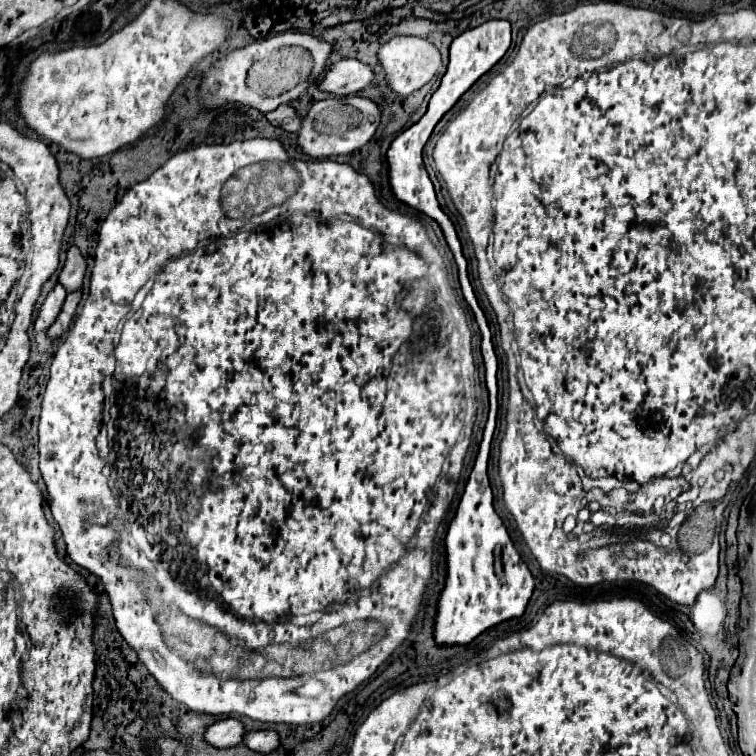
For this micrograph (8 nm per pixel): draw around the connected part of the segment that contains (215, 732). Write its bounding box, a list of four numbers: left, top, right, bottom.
[202,719,244,747]

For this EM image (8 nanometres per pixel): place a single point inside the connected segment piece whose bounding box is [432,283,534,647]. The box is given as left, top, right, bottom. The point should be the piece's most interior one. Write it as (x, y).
(476, 596)

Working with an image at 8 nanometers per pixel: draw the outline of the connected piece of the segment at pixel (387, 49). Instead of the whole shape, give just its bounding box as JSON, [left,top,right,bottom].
[378,37,440,97]

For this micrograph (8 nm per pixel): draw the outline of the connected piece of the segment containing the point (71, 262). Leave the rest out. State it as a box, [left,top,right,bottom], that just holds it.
[58,245,86,291]

